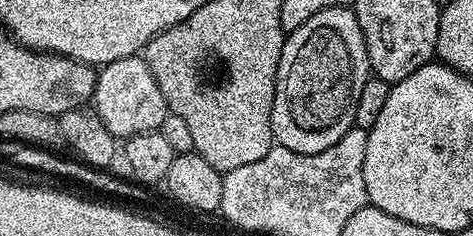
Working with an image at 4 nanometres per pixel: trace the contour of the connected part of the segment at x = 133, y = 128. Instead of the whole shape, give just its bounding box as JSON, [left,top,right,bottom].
[93,56,169,140]

